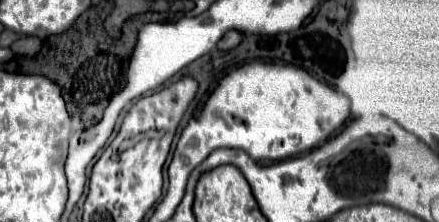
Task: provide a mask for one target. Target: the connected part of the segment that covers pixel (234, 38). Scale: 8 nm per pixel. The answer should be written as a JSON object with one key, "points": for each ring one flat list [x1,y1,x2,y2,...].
{"points":[[229,30,229,32,219,40,217,48,219,48,219,50,229,50,229,48,235,48,241,40,243,40,243,32,239,32,239,30]]}

